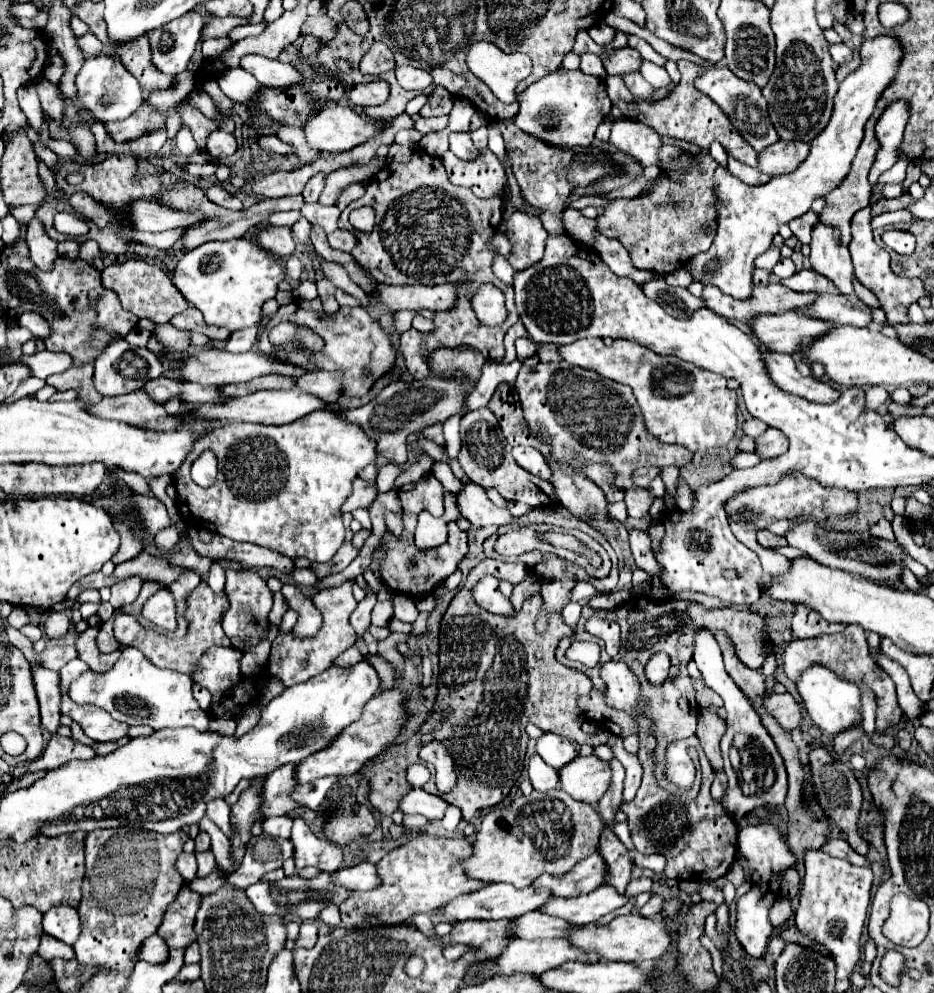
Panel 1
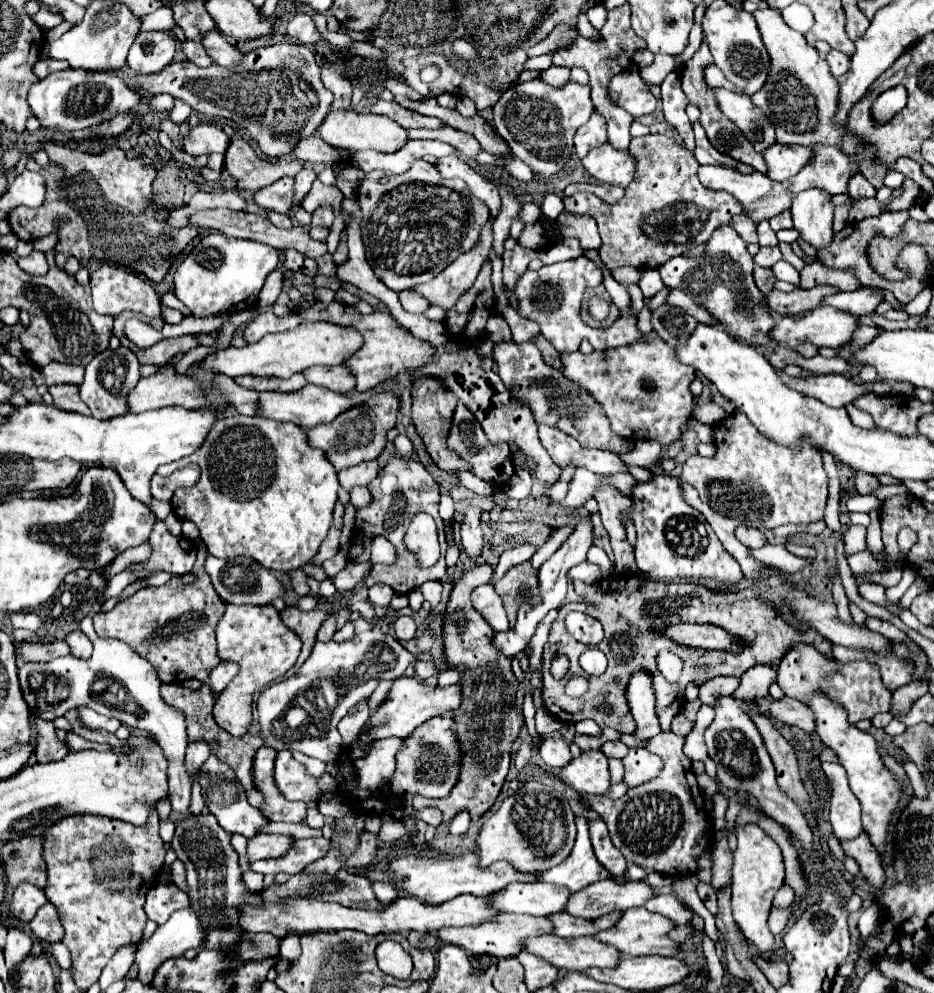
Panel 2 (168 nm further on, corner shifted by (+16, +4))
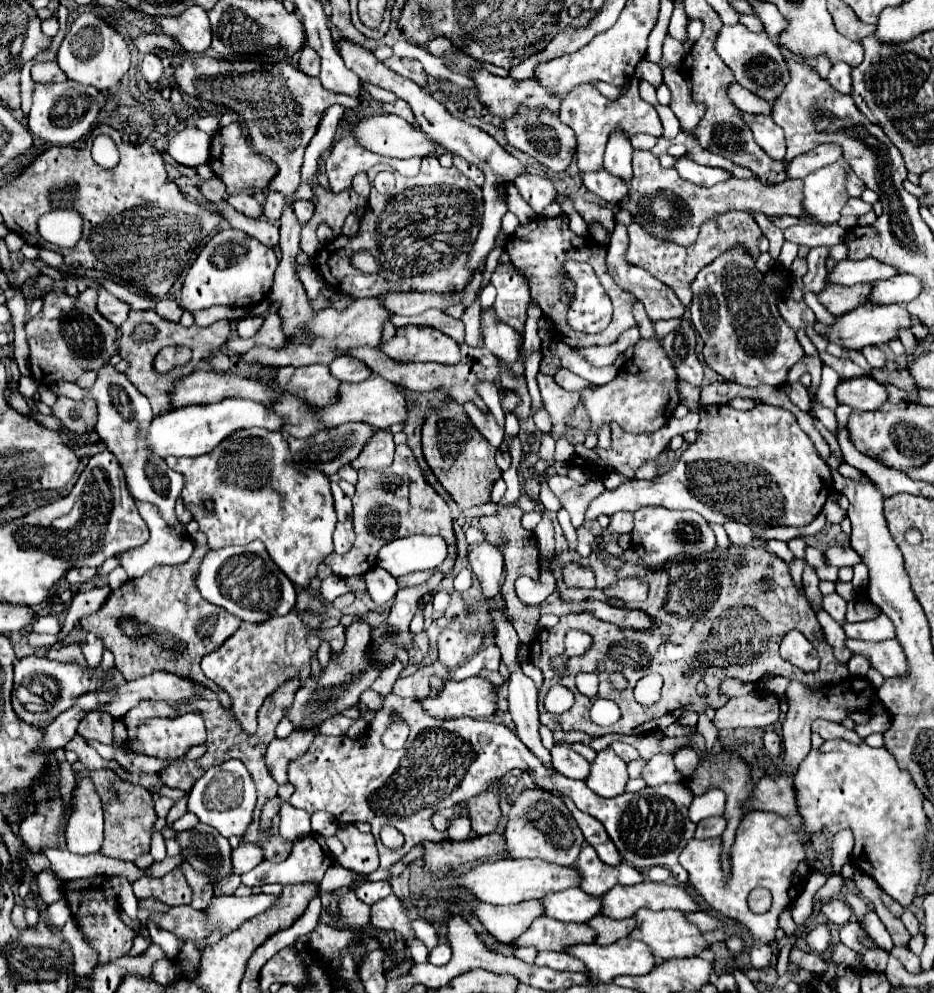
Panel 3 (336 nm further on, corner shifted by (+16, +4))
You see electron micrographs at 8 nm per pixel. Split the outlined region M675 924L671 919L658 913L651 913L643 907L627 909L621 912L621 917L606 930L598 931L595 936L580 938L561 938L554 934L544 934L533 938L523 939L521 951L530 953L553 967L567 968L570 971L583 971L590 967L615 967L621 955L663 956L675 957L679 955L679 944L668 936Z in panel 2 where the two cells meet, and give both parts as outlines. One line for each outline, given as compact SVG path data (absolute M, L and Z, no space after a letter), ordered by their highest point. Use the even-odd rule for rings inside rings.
M643 907L627 909L621 912L621 917L606 930L598 931L595 938L601 943L611 944L611 947L616 948L621 955L631 957L638 956L663 956L675 957L679 955L679 944L672 941L668 936L669 932L674 929L675 924L671 919L663 917L658 913L651 913Z
M544 934L523 939L521 951L530 953L553 967L583 971L590 967L615 967L621 954L611 944L601 943L595 936L561 938Z

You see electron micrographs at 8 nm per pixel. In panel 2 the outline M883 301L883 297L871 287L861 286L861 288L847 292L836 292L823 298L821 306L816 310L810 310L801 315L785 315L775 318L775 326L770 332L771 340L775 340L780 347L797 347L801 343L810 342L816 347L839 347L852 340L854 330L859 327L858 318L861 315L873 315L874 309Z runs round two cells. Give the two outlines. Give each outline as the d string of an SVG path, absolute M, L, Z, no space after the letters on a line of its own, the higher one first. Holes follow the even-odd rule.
M861 286L853 291L836 292L836 294L827 296L827 298L823 298L821 306L835 307L859 318L861 315L873 315L874 309L882 301L883 297L876 290Z
M819 306L816 310L810 310L801 315L774 315L775 326L770 332L771 340L775 340L780 347L797 347L801 343L810 342L816 347L839 347L852 340L854 330L859 327L858 318L853 317L850 313L836 309L830 306Z

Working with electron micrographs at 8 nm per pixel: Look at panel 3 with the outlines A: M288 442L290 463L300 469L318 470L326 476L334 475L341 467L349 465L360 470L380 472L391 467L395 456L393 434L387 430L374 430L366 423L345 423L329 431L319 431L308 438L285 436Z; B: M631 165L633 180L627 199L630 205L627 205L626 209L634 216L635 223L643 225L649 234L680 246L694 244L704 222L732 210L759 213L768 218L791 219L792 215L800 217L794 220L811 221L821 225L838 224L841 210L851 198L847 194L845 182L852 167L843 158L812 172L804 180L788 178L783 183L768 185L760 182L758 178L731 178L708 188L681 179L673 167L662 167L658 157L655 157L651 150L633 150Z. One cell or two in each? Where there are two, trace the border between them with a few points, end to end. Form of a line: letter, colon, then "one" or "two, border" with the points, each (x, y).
A: two, border (375, 430), (359, 454), (348, 463)
B: two, border (803, 180), (802, 208), (804, 214), (810, 220)

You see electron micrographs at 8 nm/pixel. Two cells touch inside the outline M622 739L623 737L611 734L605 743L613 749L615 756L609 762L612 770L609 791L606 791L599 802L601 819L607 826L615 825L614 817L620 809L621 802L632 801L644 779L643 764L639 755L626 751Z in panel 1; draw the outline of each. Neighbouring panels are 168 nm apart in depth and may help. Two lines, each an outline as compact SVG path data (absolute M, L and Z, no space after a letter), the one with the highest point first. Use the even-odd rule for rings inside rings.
M611 734L608 742L605 743L613 749L615 759L618 759L625 769L623 802L630 802L635 797L641 782L644 779L643 764L640 761L639 755L629 753L624 748L623 737Z
M611 759L609 762L612 770L612 778L609 791L606 791L600 799L599 807L601 810L602 820L607 826L615 825L615 814L619 811L621 802L623 802L623 788L625 769L618 759Z

